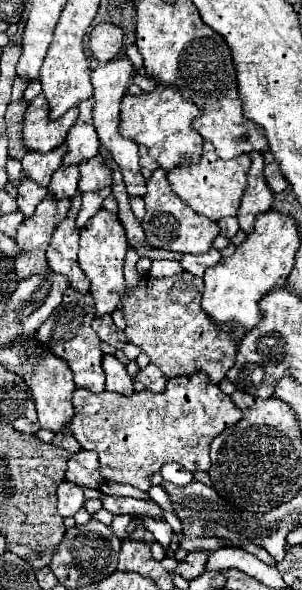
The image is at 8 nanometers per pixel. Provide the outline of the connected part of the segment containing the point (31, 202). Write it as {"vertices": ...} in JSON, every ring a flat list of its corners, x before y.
{"vertices":[[22,176,22,182,18,186,18,210,24,214,24,218,30,218,34,214,34,208,38,206,40,200,44,200,48,194,48,188,36,186,34,182,28,182,28,178]]}

